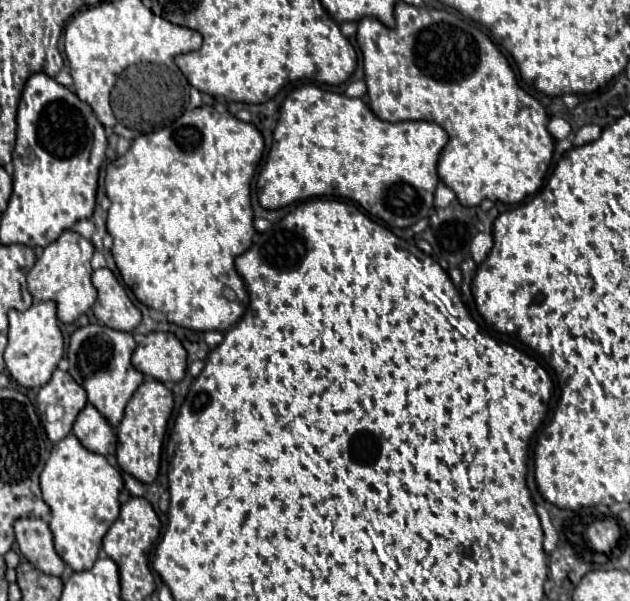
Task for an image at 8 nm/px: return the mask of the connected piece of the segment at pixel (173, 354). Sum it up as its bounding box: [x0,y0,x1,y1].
[132,333,186,383]

